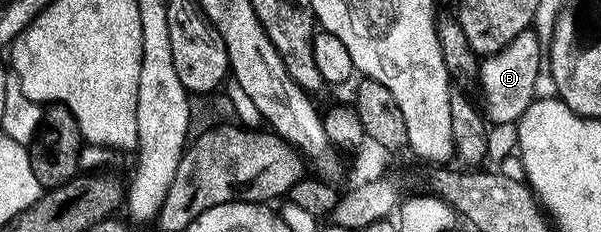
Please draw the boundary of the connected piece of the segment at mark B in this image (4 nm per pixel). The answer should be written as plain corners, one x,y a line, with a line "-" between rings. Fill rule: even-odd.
536,31
524,33
499,54
486,57
479,68
479,86
487,94
485,114
494,125
511,126
520,123
522,116
528,112
536,101
536,84
543,72
543,42
536,36

